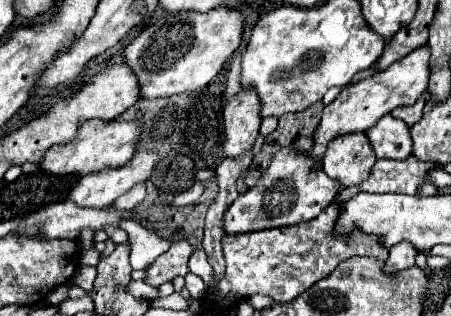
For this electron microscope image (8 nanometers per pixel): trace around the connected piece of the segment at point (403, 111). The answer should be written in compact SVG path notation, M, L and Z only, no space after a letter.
M421 96L413 106L399 106L399 108L395 108L395 110L391 112L391 116L407 122L409 126L413 126L413 124L423 116L423 106L425 106L425 98Z

